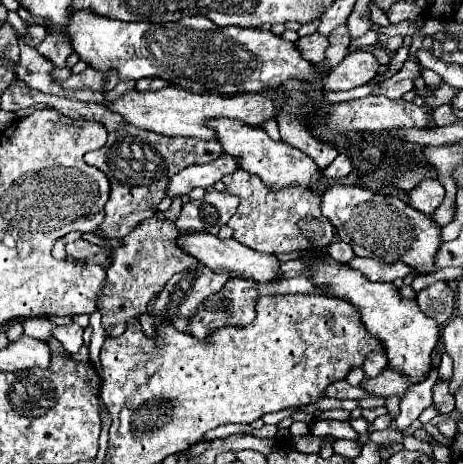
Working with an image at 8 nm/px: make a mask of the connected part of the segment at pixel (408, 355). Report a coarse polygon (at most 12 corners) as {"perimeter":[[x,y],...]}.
{"perimeter":[[331,256],[315,284],[359,308],[391,368],[431,370],[439,324],[391,282]]}

